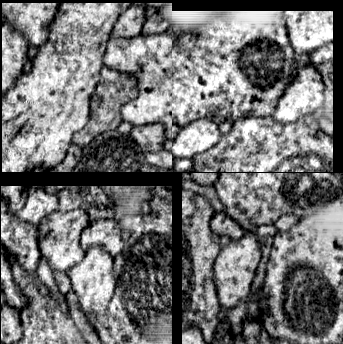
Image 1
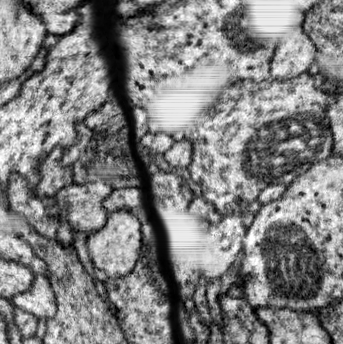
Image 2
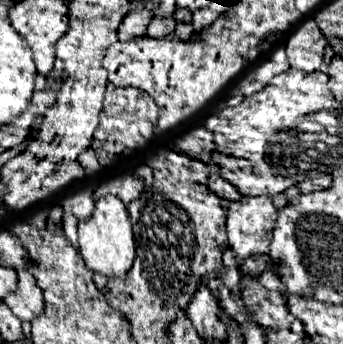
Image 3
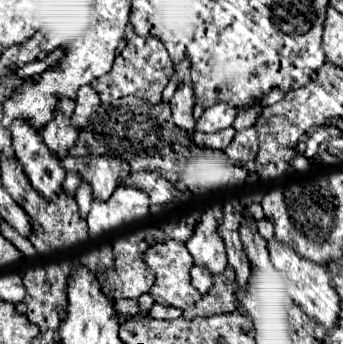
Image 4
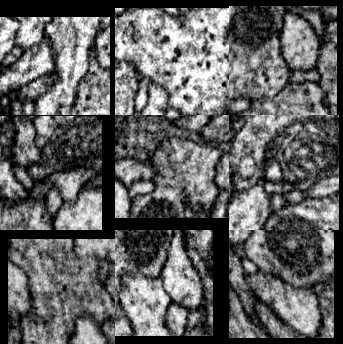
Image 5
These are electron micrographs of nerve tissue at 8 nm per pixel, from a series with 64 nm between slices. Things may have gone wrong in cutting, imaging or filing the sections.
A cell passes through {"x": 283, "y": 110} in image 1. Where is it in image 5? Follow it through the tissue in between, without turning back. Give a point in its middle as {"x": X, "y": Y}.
{"x": 300, "y": 45}

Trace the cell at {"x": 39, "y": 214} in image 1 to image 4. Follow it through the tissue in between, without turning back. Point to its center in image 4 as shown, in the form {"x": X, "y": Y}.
{"x": 62, "y": 135}

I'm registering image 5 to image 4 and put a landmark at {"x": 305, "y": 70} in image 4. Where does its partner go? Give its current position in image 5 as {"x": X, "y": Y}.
{"x": 267, "y": 80}

